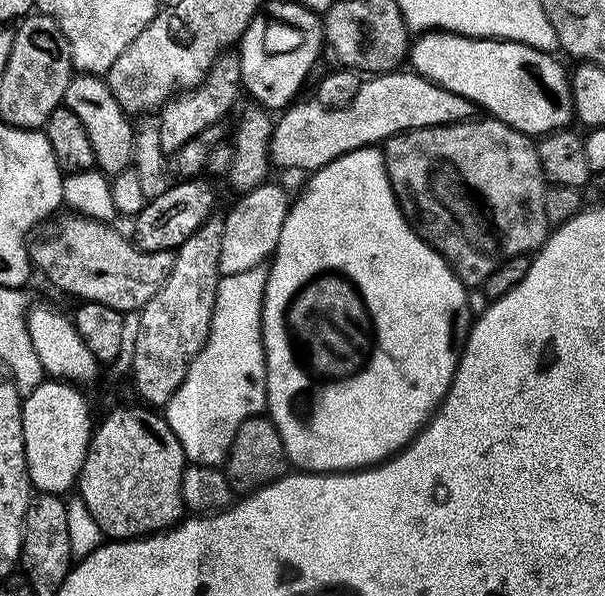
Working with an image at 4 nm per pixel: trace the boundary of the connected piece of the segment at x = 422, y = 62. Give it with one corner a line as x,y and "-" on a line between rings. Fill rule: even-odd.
423,32
416,38
419,39
416,42
414,39
409,46
410,69
449,92
457,92
457,96
465,96
482,109
484,106
490,117
528,136
551,134
572,125
571,80
554,53
520,42
505,42
502,38
466,38
464,34
446,32

